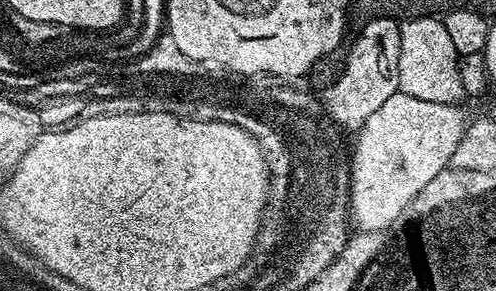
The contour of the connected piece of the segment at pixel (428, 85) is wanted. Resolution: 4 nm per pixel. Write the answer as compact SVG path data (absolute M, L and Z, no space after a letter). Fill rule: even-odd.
M433 16L403 20L398 33L400 34L398 90L404 94L412 94L412 98L424 98L424 102L458 104L464 96L458 69L460 55L453 46L443 21Z

